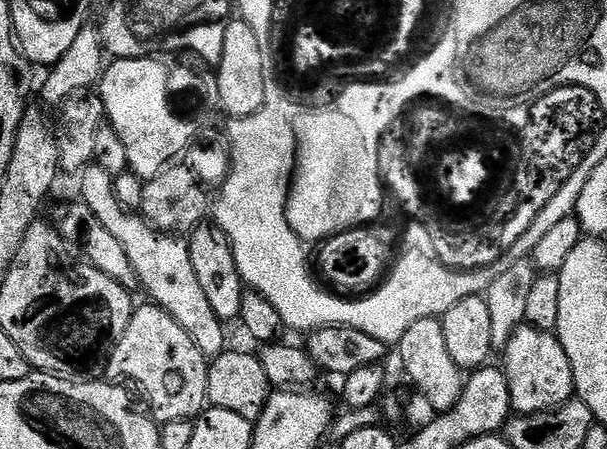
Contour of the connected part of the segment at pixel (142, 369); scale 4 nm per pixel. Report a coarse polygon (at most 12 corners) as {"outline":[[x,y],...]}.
{"outline":[[138,306],[108,374],[149,391],[158,424],[196,420],[207,356],[175,317]]}

